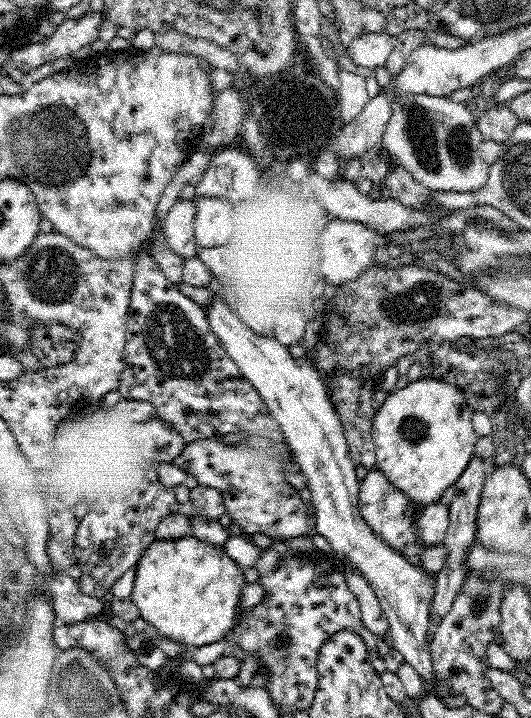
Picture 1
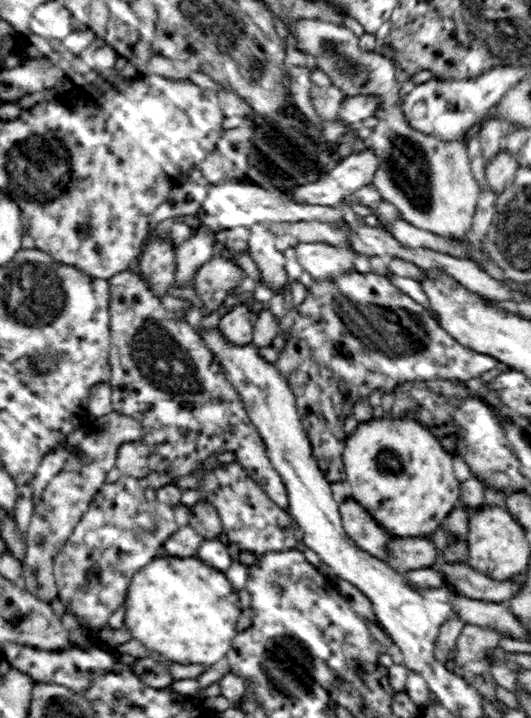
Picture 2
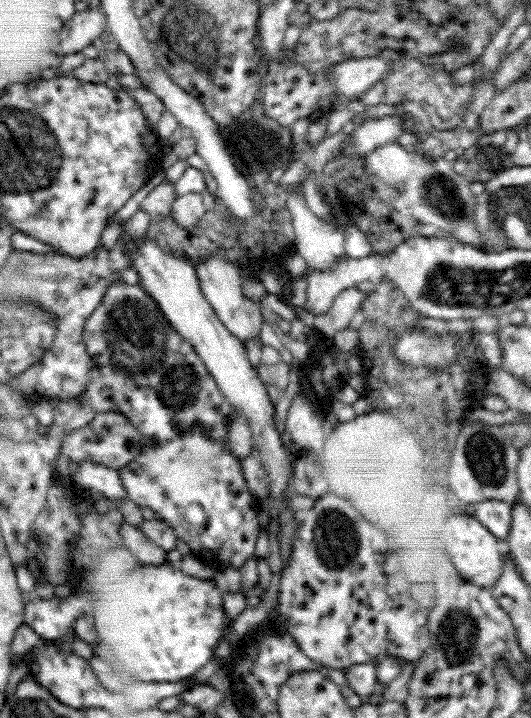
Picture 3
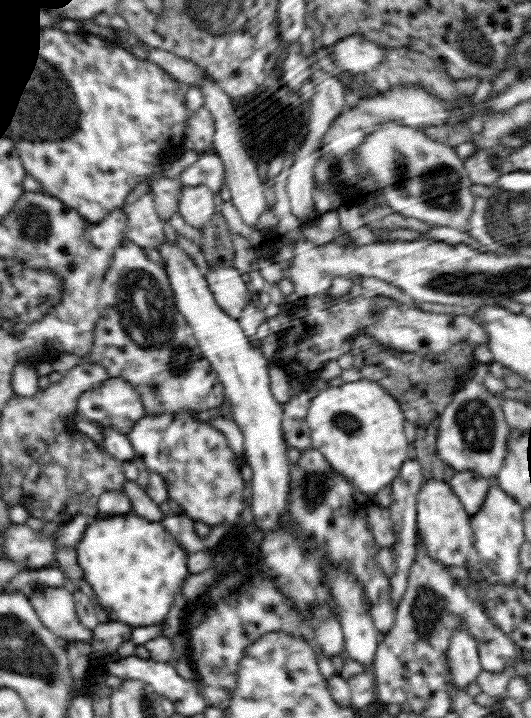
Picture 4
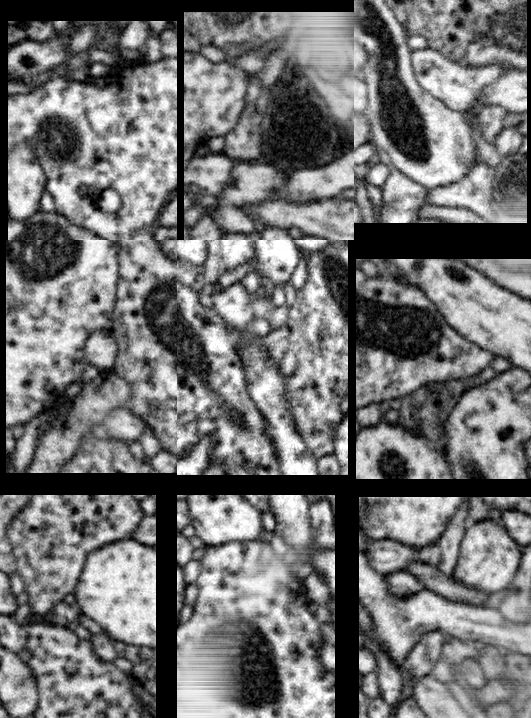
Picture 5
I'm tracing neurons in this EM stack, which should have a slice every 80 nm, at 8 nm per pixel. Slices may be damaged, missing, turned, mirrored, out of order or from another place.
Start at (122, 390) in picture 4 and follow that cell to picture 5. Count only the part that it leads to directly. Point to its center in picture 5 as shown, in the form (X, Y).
(122, 425)

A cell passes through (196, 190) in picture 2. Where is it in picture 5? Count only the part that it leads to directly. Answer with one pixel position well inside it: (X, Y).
(210, 175)

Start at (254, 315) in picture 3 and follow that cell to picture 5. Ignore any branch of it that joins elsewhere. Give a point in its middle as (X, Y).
(235, 307)

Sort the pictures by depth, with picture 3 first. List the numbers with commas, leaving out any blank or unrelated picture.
3, 4, 1, 2, 5

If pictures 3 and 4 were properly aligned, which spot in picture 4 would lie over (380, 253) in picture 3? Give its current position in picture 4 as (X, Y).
(376, 244)

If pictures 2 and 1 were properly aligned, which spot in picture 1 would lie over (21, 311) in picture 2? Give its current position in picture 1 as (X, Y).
(36, 294)

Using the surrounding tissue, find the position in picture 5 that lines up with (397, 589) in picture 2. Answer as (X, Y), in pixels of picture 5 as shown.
(384, 589)

